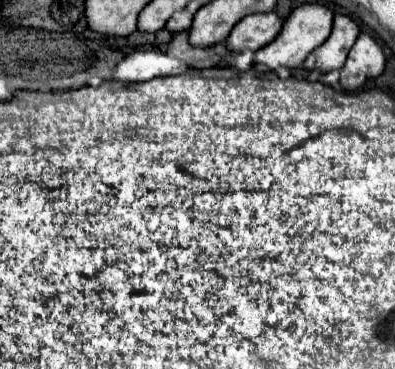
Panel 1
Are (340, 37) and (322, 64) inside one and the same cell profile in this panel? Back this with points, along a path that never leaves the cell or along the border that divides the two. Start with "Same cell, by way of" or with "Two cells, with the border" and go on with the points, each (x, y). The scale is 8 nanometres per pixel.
Same cell, by way of (334, 51)

